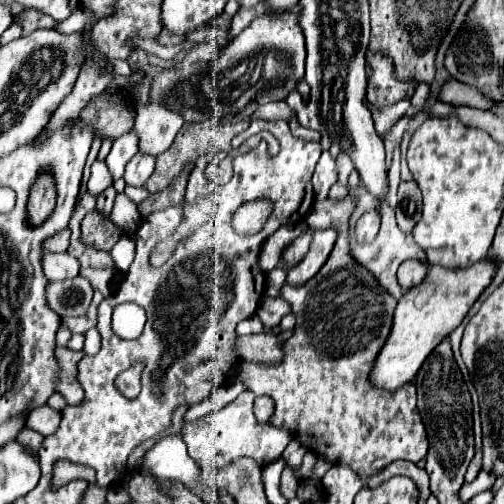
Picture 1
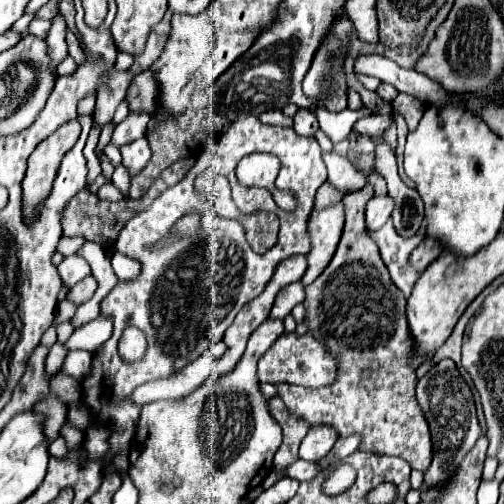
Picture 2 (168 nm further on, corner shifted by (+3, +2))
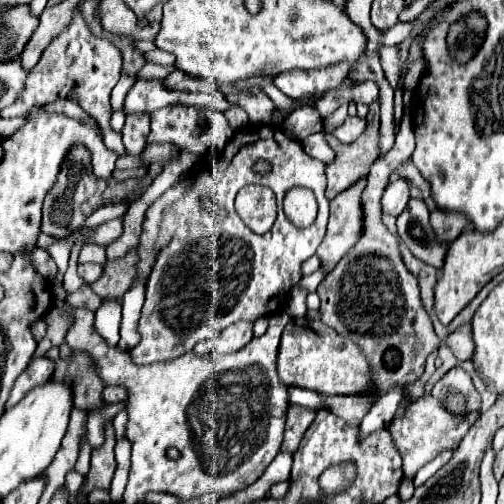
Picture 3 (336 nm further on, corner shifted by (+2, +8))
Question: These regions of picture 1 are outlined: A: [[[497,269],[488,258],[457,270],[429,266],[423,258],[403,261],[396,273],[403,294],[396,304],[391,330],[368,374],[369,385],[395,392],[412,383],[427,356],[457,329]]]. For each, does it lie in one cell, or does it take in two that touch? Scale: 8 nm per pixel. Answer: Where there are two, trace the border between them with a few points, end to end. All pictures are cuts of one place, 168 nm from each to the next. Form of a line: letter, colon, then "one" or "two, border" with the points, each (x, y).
A: two, border (429, 266), (425, 277), (418, 284), (403, 291)

